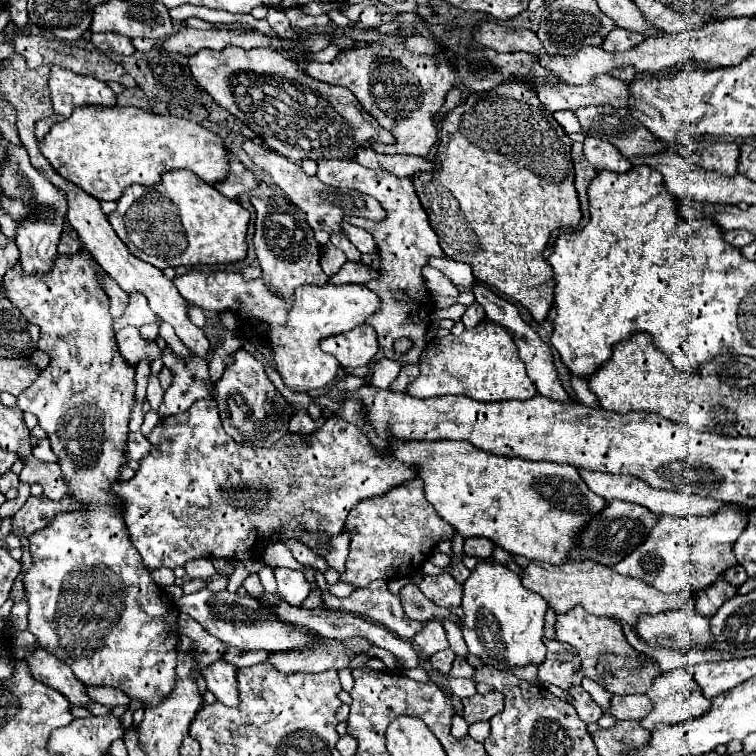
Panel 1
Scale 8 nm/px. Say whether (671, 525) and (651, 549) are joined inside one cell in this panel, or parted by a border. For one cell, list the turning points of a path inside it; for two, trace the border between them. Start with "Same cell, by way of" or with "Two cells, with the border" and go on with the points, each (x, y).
Same cell, by way of (656, 534)

